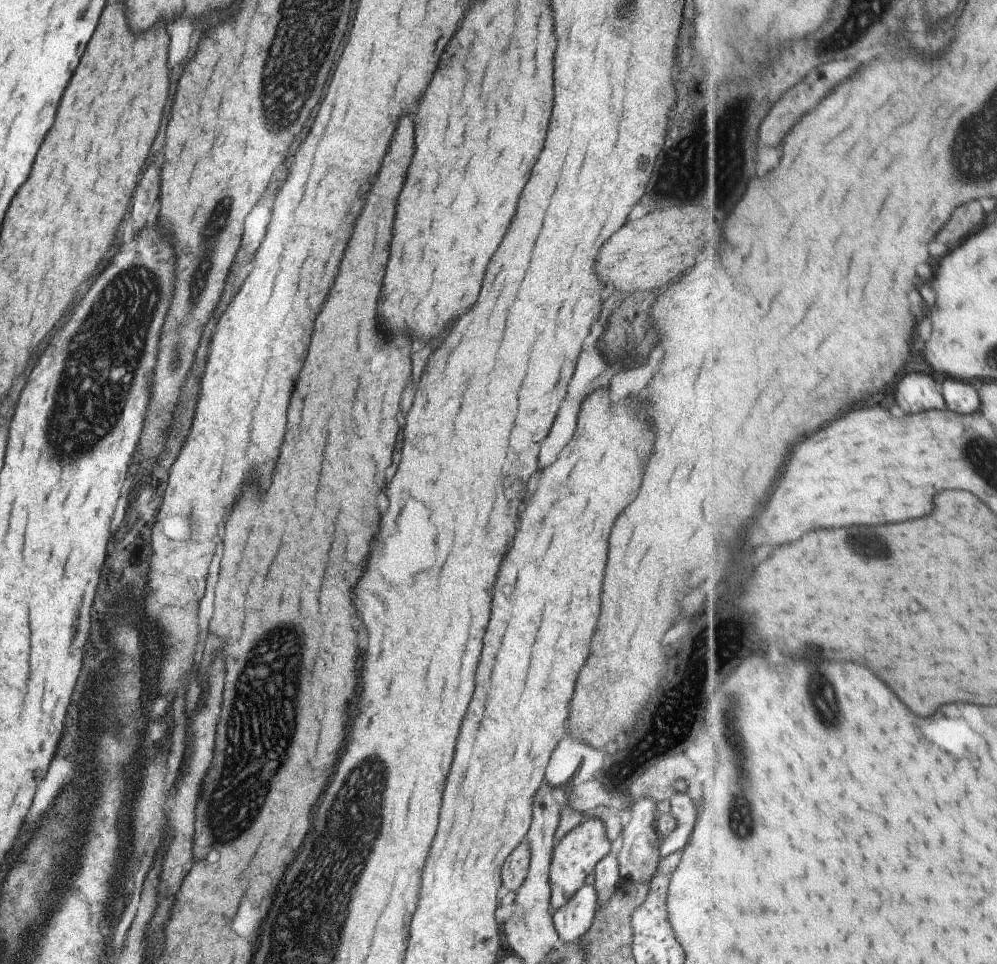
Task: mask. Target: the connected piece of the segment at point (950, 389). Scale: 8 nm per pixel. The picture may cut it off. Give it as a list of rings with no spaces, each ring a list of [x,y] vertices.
[[[943,378],[940,383],[947,406],[951,410],[961,414],[973,414],[981,408],[979,392],[975,390],[975,386],[971,386],[971,382]]]

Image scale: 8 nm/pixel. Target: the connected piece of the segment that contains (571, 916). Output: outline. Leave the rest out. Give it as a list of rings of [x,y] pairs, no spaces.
[[[581,885],[561,908],[551,913],[559,942],[581,937],[590,927],[596,908],[594,888],[591,885]]]

